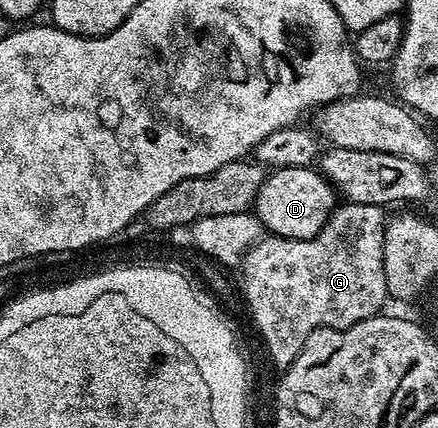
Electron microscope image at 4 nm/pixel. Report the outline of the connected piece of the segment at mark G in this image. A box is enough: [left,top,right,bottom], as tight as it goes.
[240,202,388,370]

